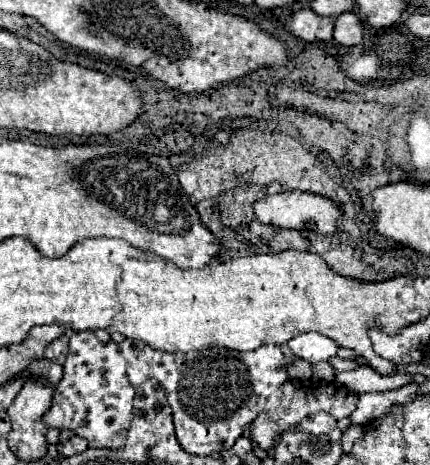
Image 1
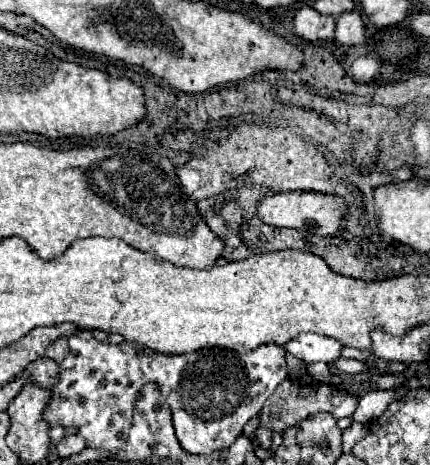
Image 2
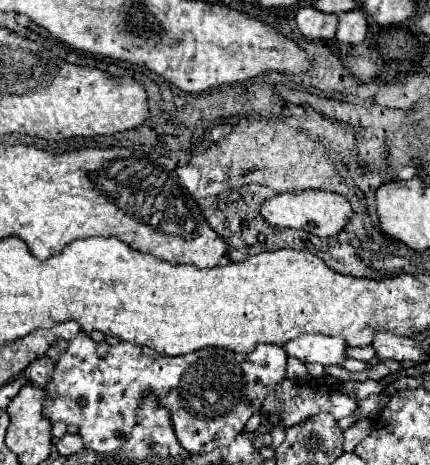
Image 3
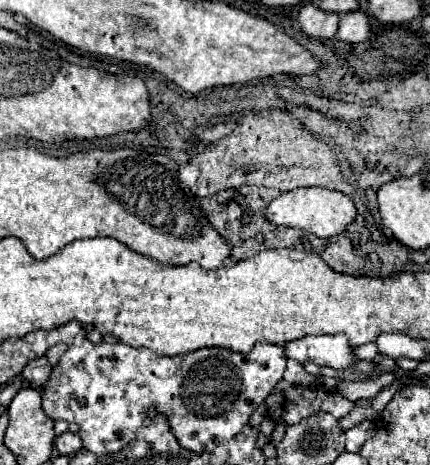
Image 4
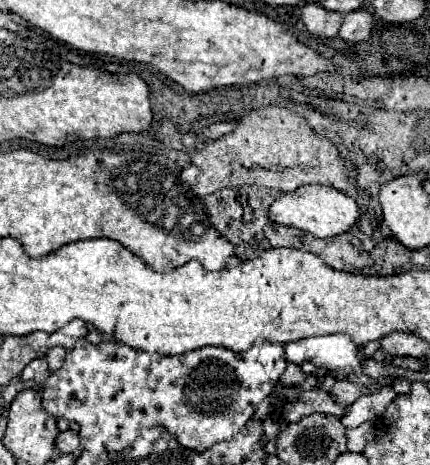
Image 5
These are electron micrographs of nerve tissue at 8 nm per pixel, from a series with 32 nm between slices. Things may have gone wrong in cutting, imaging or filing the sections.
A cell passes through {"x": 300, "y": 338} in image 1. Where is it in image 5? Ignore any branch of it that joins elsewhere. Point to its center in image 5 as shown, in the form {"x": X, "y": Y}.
{"x": 338, "y": 354}

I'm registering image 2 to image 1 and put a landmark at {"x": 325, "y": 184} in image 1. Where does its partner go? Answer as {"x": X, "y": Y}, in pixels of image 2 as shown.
{"x": 325, "y": 184}

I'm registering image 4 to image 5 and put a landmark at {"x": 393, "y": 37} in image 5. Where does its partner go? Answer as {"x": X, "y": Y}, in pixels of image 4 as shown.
{"x": 393, "y": 37}

